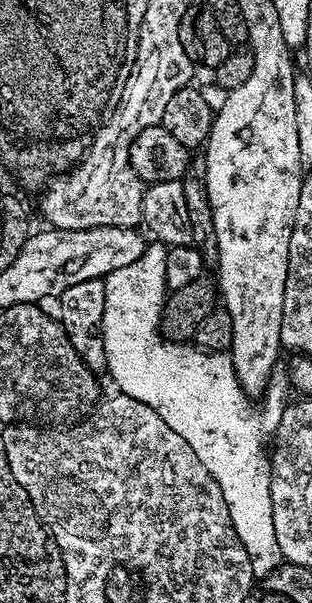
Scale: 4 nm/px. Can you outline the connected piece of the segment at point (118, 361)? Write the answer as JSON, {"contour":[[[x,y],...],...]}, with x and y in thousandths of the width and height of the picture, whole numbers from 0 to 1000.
{"contour":[[[500,400],[481,401],[468,408],[462,420],[446,426],[446,433],[420,433],[420,439],[394,439],[394,446],[369,446],[356,454],[337,458],[337,517],[330,519],[330,566],[337,567],[337,600],[343,604],[346,620],[362,620],[362,629],[378,635],[385,653],[413,655],[433,665],[458,665],[458,672],[484,672],[484,678],[497,678],[510,685],[510,692],[522,692],[522,698],[535,705],[548,705],[548,711],[561,711],[561,718],[574,718],[574,725],[587,725],[599,731],[599,738],[612,738],[619,755],[638,758],[638,765],[651,765],[670,773],[676,791],[689,791],[689,798],[715,811],[715,831],[728,831],[728,844],[740,851],[740,871],[753,871],[753,884],[766,891],[766,897],[779,897],[779,910],[792,910],[792,924],[804,930],[804,944],[814,955],[849,955],[907,929],[901,912],[881,897],[881,864],[875,862],[875,839],[869,837],[869,761],[856,753],[856,735],[849,741],[849,715],[837,710],[837,688],[811,675],[785,675],[804,668],[801,657],[788,655],[785,647],[772,643],[760,630],[760,619],[747,610],[747,590],[734,585],[660,585],[628,574],[596,572],[590,569],[561,569],[551,566],[519,566],[522,556],[510,547],[506,537],[516,532],[516,516],[529,511],[535,494],[535,478],[529,473],[529,448],[535,446],[535,411],[529,405]]]}

